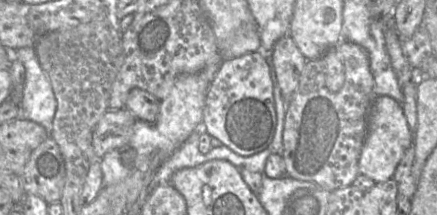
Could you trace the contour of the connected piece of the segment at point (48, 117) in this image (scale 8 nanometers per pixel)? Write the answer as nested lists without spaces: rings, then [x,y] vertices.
[[[33,47],[16,49],[18,60],[26,70],[23,101],[20,104],[18,117],[37,122],[45,127],[50,135],[57,110],[57,101],[49,78],[37,59]]]

